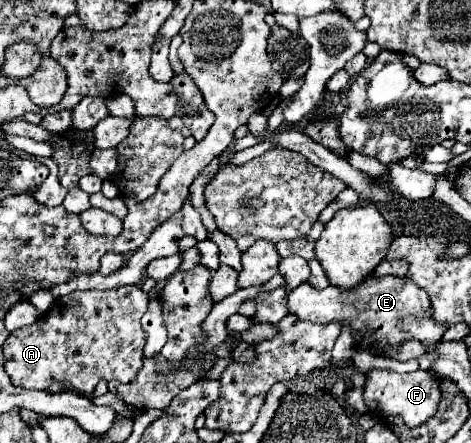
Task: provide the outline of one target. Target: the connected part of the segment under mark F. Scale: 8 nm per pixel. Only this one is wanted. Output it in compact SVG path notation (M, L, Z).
M368 371L366 373L366 389L364 401L370 405L374 413L380 415L400 415L408 427L420 427L426 423L440 405L440 385L432 379L428 371L414 373L392 373L392 371Z

